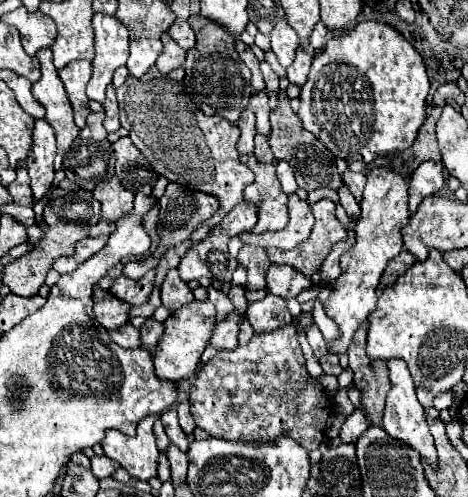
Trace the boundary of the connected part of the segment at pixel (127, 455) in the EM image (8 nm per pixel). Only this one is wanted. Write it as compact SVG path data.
M147 416L139 422L135 436L119 434L117 430L107 430L101 446L105 456L119 462L131 476L139 480L149 480L157 476L159 450L153 436L153 422L157 416Z

